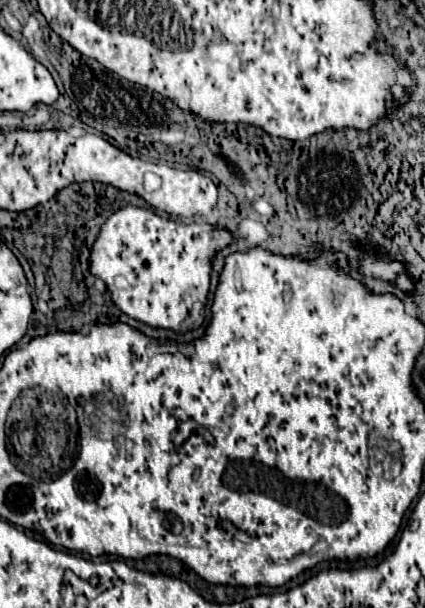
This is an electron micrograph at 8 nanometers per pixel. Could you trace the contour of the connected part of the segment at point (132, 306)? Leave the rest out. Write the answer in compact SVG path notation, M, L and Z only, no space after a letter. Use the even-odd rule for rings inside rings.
M123 207L121 211L115 211L101 227L101 233L93 245L89 271L93 271L95 277L105 281L107 289L111 291L113 303L123 313L151 327L165 327L179 331L181 323L191 311L191 305L195 301L205 303L209 291L211 257L231 241L233 237L227 229L213 229L209 225L183 225L169 221L165 217L157 217L151 209Z

